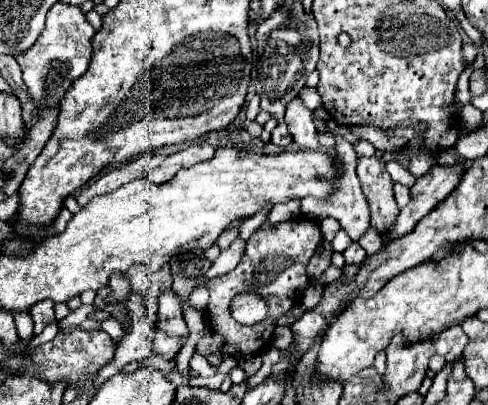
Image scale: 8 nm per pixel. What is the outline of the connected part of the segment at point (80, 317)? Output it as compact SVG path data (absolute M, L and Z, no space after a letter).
M95 304L93 306L79 306L75 312L71 312L67 318L63 318L61 322L58 323L59 330L65 330L65 328L73 328L73 326L79 326L87 316L89 312L95 310Z

